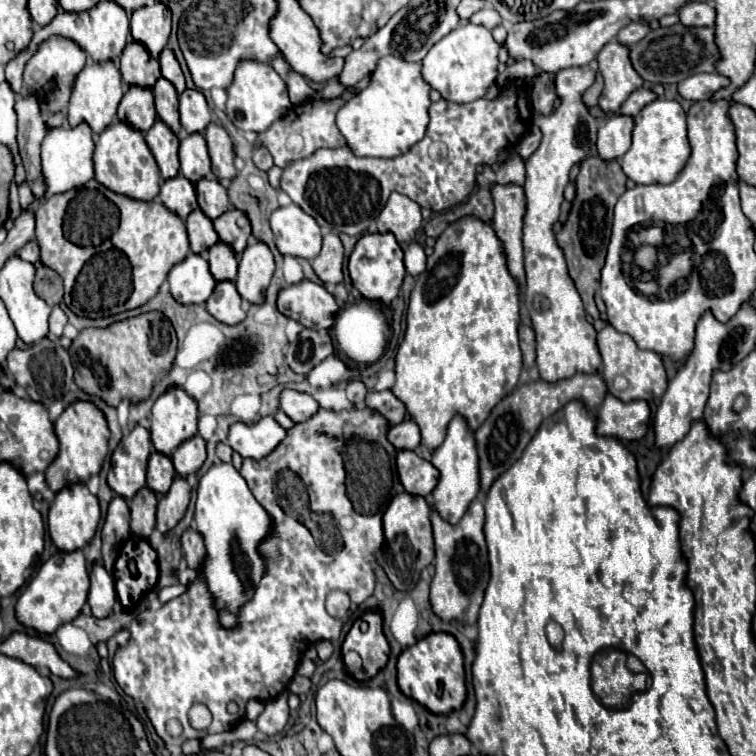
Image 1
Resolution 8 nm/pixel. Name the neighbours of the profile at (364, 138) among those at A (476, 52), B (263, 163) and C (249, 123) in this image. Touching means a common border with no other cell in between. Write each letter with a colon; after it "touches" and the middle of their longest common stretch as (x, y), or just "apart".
A: touches (423, 76)
B: apart
C: apart

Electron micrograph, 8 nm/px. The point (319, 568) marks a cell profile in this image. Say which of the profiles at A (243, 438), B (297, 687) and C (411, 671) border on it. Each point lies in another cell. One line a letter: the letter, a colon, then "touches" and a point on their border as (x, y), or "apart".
A: touches (270, 451)
B: touches (290, 681)
C: apart

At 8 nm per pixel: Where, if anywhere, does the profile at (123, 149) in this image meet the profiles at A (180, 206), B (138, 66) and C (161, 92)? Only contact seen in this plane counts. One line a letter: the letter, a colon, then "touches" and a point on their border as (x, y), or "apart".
A: touches (159, 188)
B: apart
C: apart

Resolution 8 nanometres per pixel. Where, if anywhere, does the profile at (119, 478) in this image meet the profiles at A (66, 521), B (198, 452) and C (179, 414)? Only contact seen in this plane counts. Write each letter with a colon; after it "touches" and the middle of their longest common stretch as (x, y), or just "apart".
A: apart
B: apart
C: touches (150, 437)

